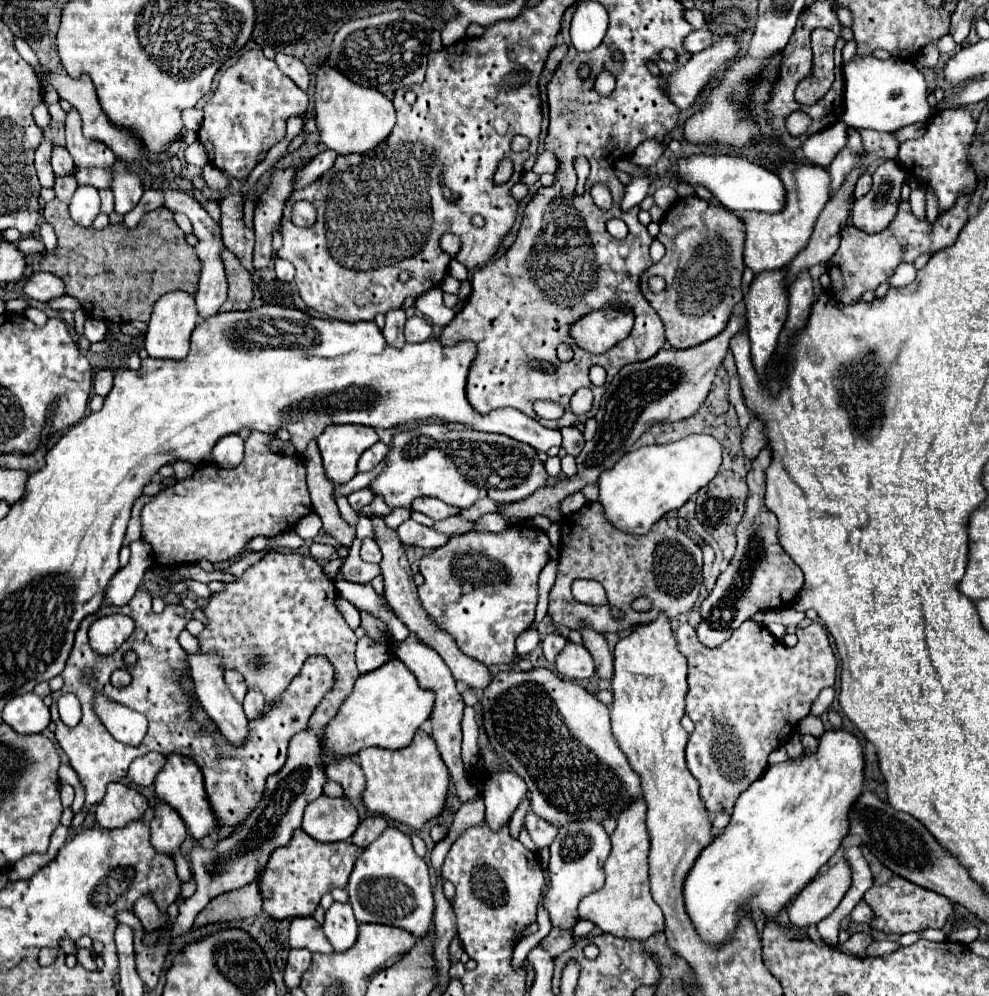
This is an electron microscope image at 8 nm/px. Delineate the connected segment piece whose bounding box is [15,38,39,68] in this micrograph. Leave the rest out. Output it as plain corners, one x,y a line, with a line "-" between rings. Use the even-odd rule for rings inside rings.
15,40
15,48
17,48
17,52
33,66
33,68
37,68
37,64
39,64
39,60
37,60
37,56
35,56
35,52
29,48
29,44
25,42
25,40

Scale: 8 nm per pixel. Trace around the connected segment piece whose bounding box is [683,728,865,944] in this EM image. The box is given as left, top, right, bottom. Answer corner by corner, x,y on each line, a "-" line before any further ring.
841,728
827,730
819,736
815,752
803,754
797,760
789,758
781,764
771,764
765,774
737,798
731,824
701,852
685,880
683,896
689,918
707,944
725,942
735,932
737,922
745,912
759,908
767,918
773,918
817,876
821,866
829,862
849,834
849,812
863,792
863,768
863,748
859,740

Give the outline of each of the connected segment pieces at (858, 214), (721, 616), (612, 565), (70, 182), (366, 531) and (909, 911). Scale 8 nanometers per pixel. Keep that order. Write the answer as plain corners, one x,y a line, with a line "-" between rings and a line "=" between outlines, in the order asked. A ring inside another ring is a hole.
883,162
873,174
873,190
869,190
869,194
853,204
853,226
867,234
885,230
897,216
897,208
901,202
899,194
905,176
907,174
901,162
=
763,448
753,460
747,474
749,498
745,502
743,520
737,526
737,550
727,570
719,574
715,588
701,604
701,622
695,626
697,640
707,648
723,644
751,614
759,610
785,610
797,598
803,586
803,572
785,554
777,540
777,518
763,504
765,496
765,470
771,464
769,448
=
589,502
577,514
563,516
559,528
559,568
557,580
549,594
549,616
555,624
577,630
585,622
601,634
625,632
629,628
653,622
661,612
675,618
695,606
703,580
701,548
681,530
669,528
665,518
661,518
645,538
633,538
631,534
621,534
621,530
609,526
609,522
605,522
605,514
601,514
601,506
597,506
597,502
-
577,578
601,582
607,592
609,606
587,606
577,602
571,594
571,584
-
639,596
647,596
653,602
653,610
635,612
631,602
-
611,606
617,606
625,614
621,622
613,620
609,610
=
69,174
69,176
55,176
55,186
53,186
53,190
55,190
55,194
57,194
57,198
59,200
63,200
63,202
69,202
69,198
71,198
71,194
77,190
77,180
75,180
75,174
=
359,514
359,522
357,522
357,538
359,538
359,540
363,540
363,538
375,538
373,534
375,534
373,524
371,524
365,516
=
861,846
861,850
863,850
863,856
869,862
873,876
875,876
873,888
865,894
867,904
875,912
875,920
871,922
871,928
881,930
885,934
907,934
907,932
921,932
927,928
943,928
945,922
949,922
953,918
955,912
953,912
953,904
949,900
945,900
943,896
937,896
935,892
929,892
929,890
897,876
895,872
885,868
869,852
867,846

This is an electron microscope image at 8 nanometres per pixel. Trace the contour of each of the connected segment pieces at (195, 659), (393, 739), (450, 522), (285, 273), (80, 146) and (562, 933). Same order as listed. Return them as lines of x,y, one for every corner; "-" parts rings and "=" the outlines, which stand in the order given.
193,654
193,656
189,656
189,664
191,664
191,678
195,684
195,694
201,702
201,706
215,720
217,728
231,744
241,744
247,734
247,716
243,712
243,706
233,698
233,694
229,692
225,680
223,680
221,658
217,654
=
393,658
379,670
357,678
353,692
341,704
335,718
323,732
321,738
321,768
331,760
359,754
361,748
381,746
389,750
401,750
411,744
415,730
429,718
433,710
435,694
417,686
413,672
399,660
=
453,516
453,518
447,518
445,522
435,522
433,524
433,530
445,534
447,538
453,538
453,536
461,536
461,534
473,532
475,530
475,522
463,520
459,516
=
277,258
275,260
275,272
277,272
277,278
285,280
285,282
291,282
295,278
295,268
293,268
293,264
289,260
=
75,108
67,114
65,120
65,134
67,134
67,150
73,156
79,168
111,168
115,162
115,154
99,140
85,138
81,134
81,116
=
553,928
549,932
547,938
541,940
541,946
551,954
553,957
563,954
565,950
569,950
575,942
575,936
573,936
573,930
563,930
563,928

